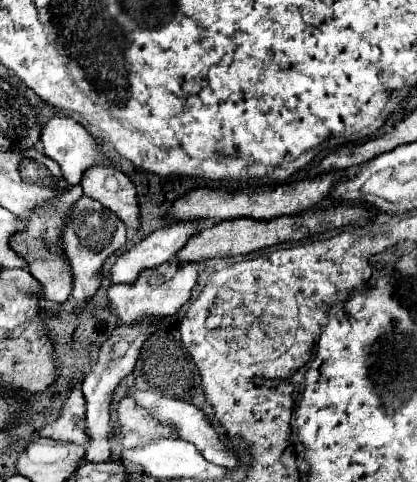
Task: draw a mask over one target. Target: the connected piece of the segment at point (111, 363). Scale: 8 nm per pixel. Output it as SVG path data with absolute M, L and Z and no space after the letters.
M145 318L143 322L135 322L135 324L123 324L121 328L117 328L111 334L111 338L107 342L103 342L97 362L91 366L91 372L87 374L87 378L81 384L85 400L87 400L87 434L91 436L91 442L85 444L85 450L87 450L85 460L105 462L111 458L111 436L115 434L113 426L111 426L111 414L109 414L111 396L113 396L115 388L119 386L119 382L127 374L133 372L133 368L139 360L143 342L157 330L157 326L159 326L159 320L153 320L153 318Z

